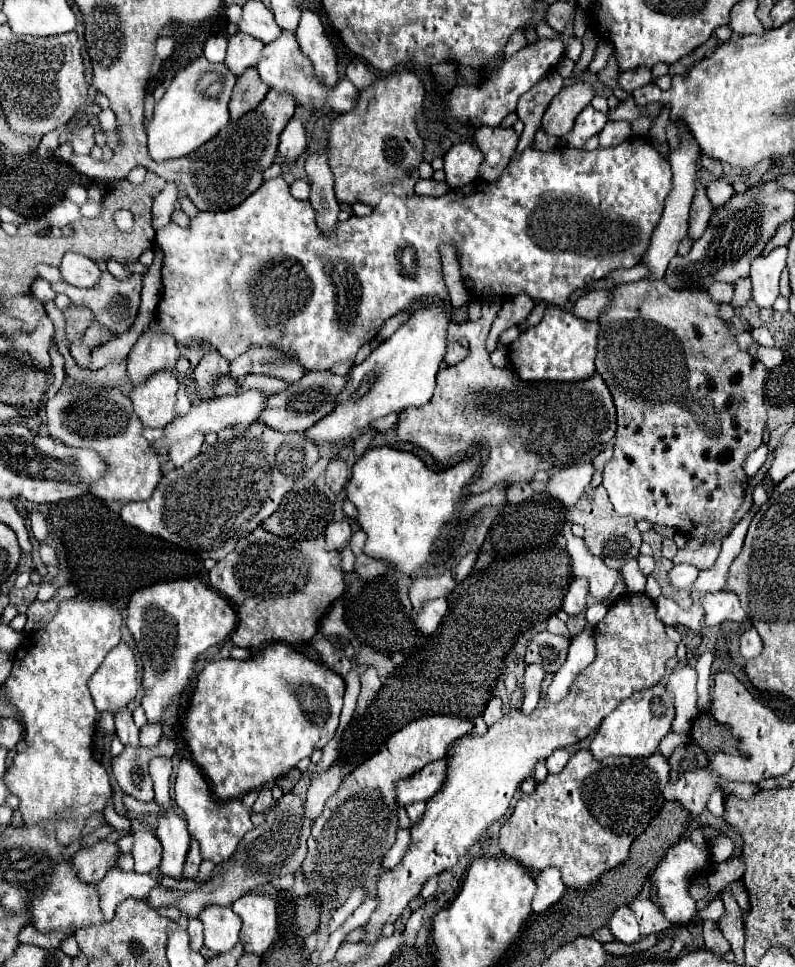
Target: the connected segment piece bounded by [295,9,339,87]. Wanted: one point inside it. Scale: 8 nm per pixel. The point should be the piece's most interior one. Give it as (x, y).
(311, 35)

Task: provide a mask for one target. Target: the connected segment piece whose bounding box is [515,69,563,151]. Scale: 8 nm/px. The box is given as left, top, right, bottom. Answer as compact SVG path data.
M555 69L547 73L535 87L531 87L527 93L523 93L517 101L517 115L525 123L525 129L519 137L519 149L523 151L531 147L535 131L541 127L541 117L551 103L551 99L561 91L563 87L563 77Z

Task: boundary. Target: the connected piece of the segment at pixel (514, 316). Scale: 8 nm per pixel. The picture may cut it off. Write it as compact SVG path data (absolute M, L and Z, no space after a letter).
M519 293L515 297L509 297L509 299L503 301L503 305L501 305L501 309L499 309L495 321L493 321L493 329L489 333L489 339L487 339L487 351L489 353L497 349L499 331L523 323L529 317L533 305L535 305L535 301L527 293Z

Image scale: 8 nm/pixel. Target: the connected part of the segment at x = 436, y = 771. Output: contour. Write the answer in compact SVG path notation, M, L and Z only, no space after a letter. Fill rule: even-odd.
M439 759L429 763L419 775L413 779L405 779L397 783L397 801L399 805L409 805L415 801L429 801L435 793L441 791L441 783L447 777L447 759Z

